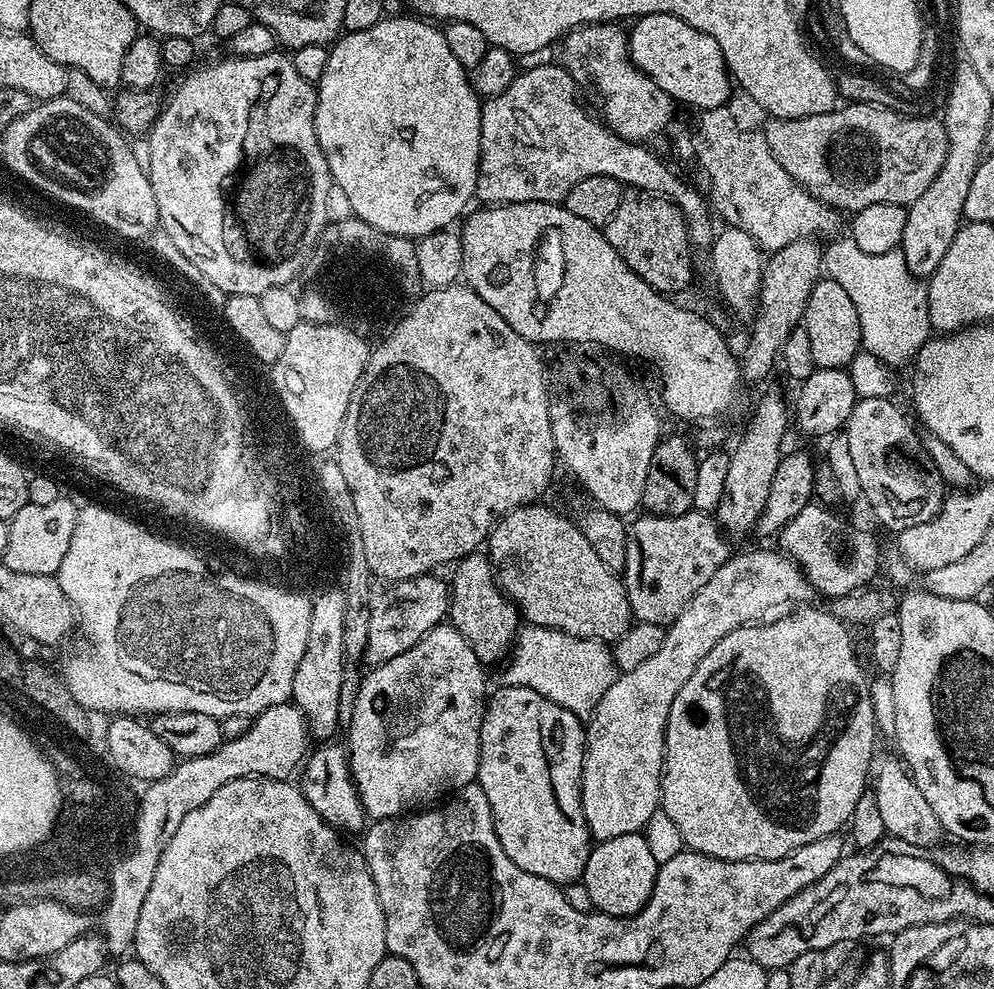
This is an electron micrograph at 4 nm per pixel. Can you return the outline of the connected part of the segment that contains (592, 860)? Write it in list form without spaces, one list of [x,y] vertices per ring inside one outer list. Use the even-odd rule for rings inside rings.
[[[640,832],[618,834],[618,838],[599,841],[589,851],[582,883],[590,890],[593,909],[611,916],[632,916],[641,912],[654,890],[658,861]]]

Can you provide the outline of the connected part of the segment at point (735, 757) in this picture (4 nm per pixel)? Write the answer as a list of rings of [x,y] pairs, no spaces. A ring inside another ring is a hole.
[[[800,606],[795,610],[789,611],[789,616],[781,615],[779,618],[769,619],[767,622],[759,624],[748,624],[744,628],[734,630],[730,634],[726,634],[726,638],[722,638],[722,642],[718,642],[718,646],[714,646],[714,650],[710,650],[710,654],[706,654],[706,658],[702,658],[702,662],[698,662],[698,666],[694,670],[694,674],[690,674],[690,678],[686,682],[686,686],[682,686],[682,690],[678,690],[678,698],[674,698],[674,706],[670,706],[670,714],[668,715],[668,725],[664,731],[664,774],[660,778],[660,808],[670,814],[674,826],[678,826],[678,834],[682,834],[685,845],[691,851],[700,852],[703,856],[713,856],[719,860],[777,860],[786,854],[790,854],[794,850],[798,850],[798,846],[806,846],[806,842],[814,842],[823,836],[831,836],[839,833],[840,827],[847,825],[851,821],[854,814],[854,806],[858,806],[858,798],[862,798],[862,794],[869,787],[870,773],[874,768],[874,760],[872,762],[872,751],[876,748],[876,738],[878,739],[877,726],[874,718],[874,706],[871,705],[871,690],[869,688],[869,677],[864,677],[864,668],[860,665],[860,660],[856,657],[856,648],[852,645],[852,636],[849,625],[845,624],[835,611],[824,608],[808,608],[812,606]]]

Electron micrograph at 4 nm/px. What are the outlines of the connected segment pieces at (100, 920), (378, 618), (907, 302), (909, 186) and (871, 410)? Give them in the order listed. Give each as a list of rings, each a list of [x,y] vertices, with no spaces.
[[[291,702],[275,704],[249,723],[242,738],[225,740],[210,754],[181,759],[172,772],[166,774],[166,778],[151,781],[145,787],[148,789],[139,793],[138,824],[134,826],[135,833],[130,838],[132,849],[116,865],[111,865],[108,899],[95,913],[97,926],[104,928],[106,948],[111,955],[113,952],[116,958],[123,957],[127,953],[124,951],[127,948],[129,951],[135,945],[138,914],[142,914],[142,902],[146,902],[146,894],[150,894],[154,870],[158,870],[158,858],[162,858],[162,850],[166,850],[170,838],[174,838],[174,830],[182,826],[182,818],[186,818],[190,810],[198,810],[198,806],[210,802],[210,798],[214,798],[222,786],[235,780],[247,776],[262,776],[266,780],[291,777],[291,772],[301,767],[309,751],[308,740],[308,720],[300,709]]]
[[[429,574],[398,580],[391,586],[385,587],[388,589],[380,597],[377,595],[371,601],[370,624],[367,631],[364,660],[372,666],[390,662],[390,658],[398,658],[398,654],[406,654],[406,650],[410,650],[410,646],[417,644],[431,628],[445,623],[446,617],[449,615],[449,585],[447,579],[439,580],[436,574]]]
[[[851,236],[844,237],[844,240],[840,241],[840,238],[833,239],[829,244],[831,244],[828,248],[827,246],[823,249],[822,257],[821,257],[821,267],[823,273],[831,280],[838,282],[840,286],[842,286],[842,290],[845,290],[846,294],[850,297],[850,302],[854,304],[854,308],[858,313],[859,318],[859,326],[860,326],[860,340],[861,347],[867,351],[872,353],[876,358],[881,360],[881,362],[885,363],[890,368],[897,368],[896,366],[902,366],[906,363],[908,365],[915,359],[917,353],[920,352],[922,346],[925,342],[931,337],[932,327],[929,322],[929,304],[928,304],[928,291],[927,287],[921,283],[921,281],[912,275],[912,272],[909,270],[905,256],[902,255],[899,249],[894,251],[887,251],[886,254],[880,255],[870,255],[862,253],[862,250],[858,250],[858,246],[855,245],[854,240]]]
[[[848,102],[843,106],[845,108],[836,106],[833,107],[831,112],[803,116],[802,118],[794,118],[793,120],[777,120],[772,118],[767,121],[769,124],[765,128],[762,128],[762,135],[765,142],[770,146],[774,158],[778,158],[782,170],[786,170],[786,174],[790,174],[790,178],[794,178],[794,182],[804,187],[816,200],[820,200],[828,205],[829,208],[839,210],[844,214],[854,214],[858,210],[866,210],[866,206],[874,206],[877,202],[890,202],[891,204],[903,204],[907,206],[914,203],[918,198],[922,198],[922,194],[926,194],[926,186],[930,186],[930,182],[934,182],[934,178],[940,173],[942,166],[946,162],[948,135],[943,123],[937,117],[935,120],[932,116],[903,116],[900,110],[887,108],[881,104],[854,104]]]
[[[884,397],[857,399],[844,427],[863,499],[867,500],[877,520],[893,532],[933,520],[940,512],[946,495],[944,480],[922,450],[917,429],[912,428],[894,402]]]

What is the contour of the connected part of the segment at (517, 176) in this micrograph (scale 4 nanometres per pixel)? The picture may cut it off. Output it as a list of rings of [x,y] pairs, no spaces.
[[[536,64],[525,72],[523,69],[512,79],[510,86],[502,90],[502,94],[489,96],[483,101],[480,110],[480,169],[476,179],[475,199],[480,200],[479,203],[484,206],[522,202],[555,204],[563,201],[566,193],[578,186],[582,178],[609,176],[625,186],[631,186],[635,191],[655,192],[658,196],[673,200],[688,223],[688,238],[693,249],[707,249],[715,240],[718,228],[712,225],[714,216],[705,193],[683,184],[668,169],[667,162],[658,153],[648,149],[651,147],[647,143],[627,140],[614,134],[591,111],[588,113],[576,97],[578,85],[575,78],[567,68],[556,64]]]

